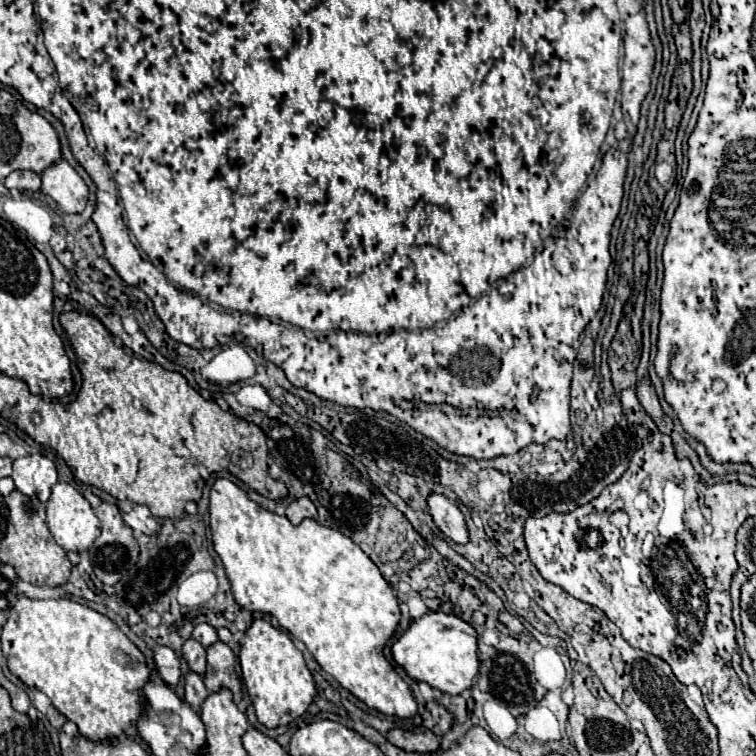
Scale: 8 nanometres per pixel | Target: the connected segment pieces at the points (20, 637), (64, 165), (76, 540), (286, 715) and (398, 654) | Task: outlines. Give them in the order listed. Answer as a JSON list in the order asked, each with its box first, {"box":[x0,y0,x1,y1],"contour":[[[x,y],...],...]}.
[{"box":[2,595,150,741],"contour":[[[18,595],[8,609],[8,619],[2,629],[2,651],[8,659],[10,673],[24,685],[40,689],[50,697],[52,705],[70,721],[74,721],[80,733],[90,741],[102,737],[118,737],[126,725],[134,723],[146,713],[142,703],[142,685],[150,679],[150,667],[138,647],[102,613],[80,605],[70,599],[32,599]]]},{"box":[40,159,88,213],"contour":[[[66,159],[46,167],[40,177],[42,191],[50,195],[64,213],[82,213],[88,201],[88,187]]]},{"box":[46,481,100,553],"contour":[[[58,481],[54,487],[52,487],[52,495],[48,499],[48,505],[46,505],[46,525],[50,529],[50,533],[54,535],[56,543],[64,549],[64,551],[74,551],[74,553],[82,553],[86,551],[94,539],[98,537],[100,533],[100,521],[98,517],[94,515],[90,503],[68,483],[64,481]]]},{"box":[240,619,316,729],"contour":[[[256,619],[246,631],[246,639],[240,647],[240,667],[256,717],[260,725],[268,729],[288,725],[292,719],[304,715],[316,695],[314,679],[312,673],[306,669],[302,651],[286,633],[278,631],[264,619]]]},{"box":[392,611,478,695],"contour":[[[428,611],[420,619],[414,619],[404,635],[392,645],[394,661],[416,681],[428,683],[432,689],[442,693],[460,695],[464,689],[470,689],[478,673],[478,655],[476,655],[476,631],[466,621],[456,615],[442,611]]]}]

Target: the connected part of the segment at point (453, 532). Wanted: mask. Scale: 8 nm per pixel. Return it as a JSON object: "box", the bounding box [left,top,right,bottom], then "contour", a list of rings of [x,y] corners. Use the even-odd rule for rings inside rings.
{"box":[428,493,468,543],"contour":[[[432,493],[428,497],[428,511],[430,511],[434,523],[438,525],[438,529],[448,539],[452,539],[454,543],[468,543],[466,523],[464,523],[460,509],[454,505],[454,501],[450,501],[448,497],[444,497],[440,493]]]}

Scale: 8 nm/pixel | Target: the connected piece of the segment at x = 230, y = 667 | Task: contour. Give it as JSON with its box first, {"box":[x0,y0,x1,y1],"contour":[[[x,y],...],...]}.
{"box":[204,641,242,703],"contour":[[[216,641],[206,651],[208,651],[208,669],[206,669],[206,675],[204,675],[204,683],[206,685],[226,685],[234,693],[234,703],[240,703],[242,693],[240,693],[238,677],[234,673],[234,653],[232,653],[232,649],[226,643]]]}

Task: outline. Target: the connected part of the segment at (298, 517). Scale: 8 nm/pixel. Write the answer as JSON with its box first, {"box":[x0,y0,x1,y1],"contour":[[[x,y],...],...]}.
{"box":[286,497,316,525],"contour":[[[298,497],[298,499],[294,499],[288,507],[286,507],[286,517],[294,523],[294,525],[298,525],[302,519],[306,519],[306,517],[316,517],[316,507],[314,507],[314,503],[308,499],[308,497]]]}

